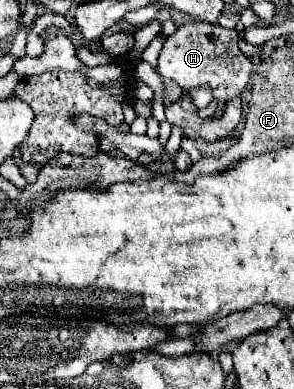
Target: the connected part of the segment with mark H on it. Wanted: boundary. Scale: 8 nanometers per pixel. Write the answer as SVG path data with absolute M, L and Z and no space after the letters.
M184 23L172 37L166 39L158 57L158 75L178 83L182 89L210 85L218 101L238 97L252 77L252 61L238 47L240 35L236 29L224 29L212 23Z

